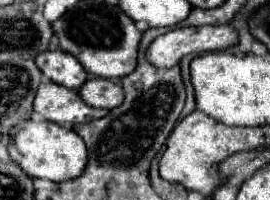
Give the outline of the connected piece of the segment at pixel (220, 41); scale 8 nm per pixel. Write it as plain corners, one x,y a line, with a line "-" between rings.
198,26
198,28
176,28
158,36
146,50
146,58
156,68
172,68
186,54
202,54
220,48
234,46
238,36
232,26

